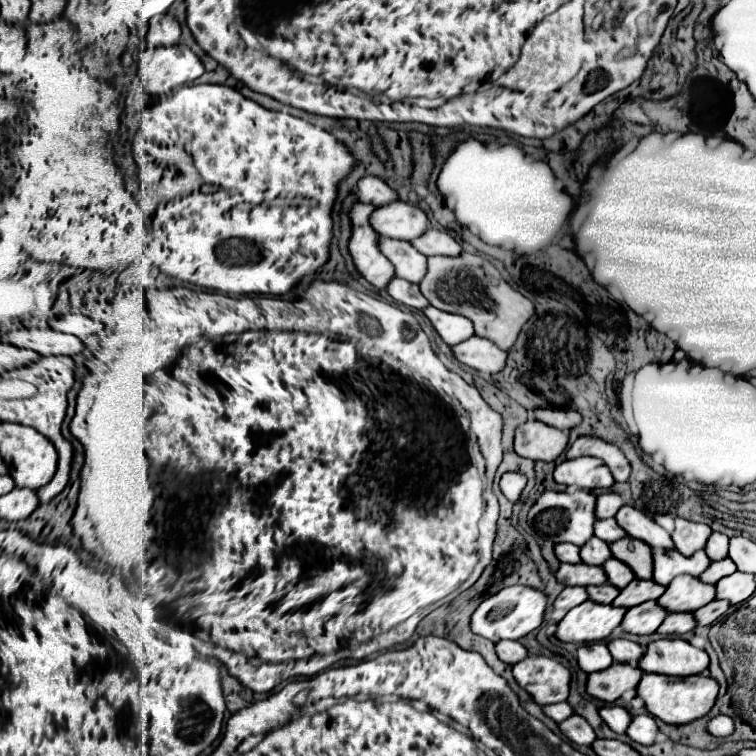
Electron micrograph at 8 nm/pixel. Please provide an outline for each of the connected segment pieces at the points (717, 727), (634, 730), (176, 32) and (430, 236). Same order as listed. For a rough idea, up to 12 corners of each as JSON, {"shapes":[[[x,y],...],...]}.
{"shapes":[[[717,716],[707,724],[713,736],[733,734],[731,716]],[[651,714],[635,716],[627,736],[639,744],[653,744],[657,732]],[[151,18],[147,46],[171,46],[181,36],[177,18]],[[427,230],[411,244],[425,256],[457,256],[461,244],[445,230]]]}

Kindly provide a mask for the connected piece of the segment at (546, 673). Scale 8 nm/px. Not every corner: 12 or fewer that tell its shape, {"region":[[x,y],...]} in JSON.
{"region":[[527,656],[513,676],[541,706],[565,702],[571,672]]}

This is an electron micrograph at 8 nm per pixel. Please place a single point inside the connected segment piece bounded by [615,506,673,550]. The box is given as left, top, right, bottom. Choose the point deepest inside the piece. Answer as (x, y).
(635, 523)

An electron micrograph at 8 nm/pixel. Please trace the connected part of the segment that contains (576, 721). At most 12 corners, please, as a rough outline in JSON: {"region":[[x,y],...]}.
{"region":[[571,716],[559,724],[575,744],[591,746],[597,740],[585,718]]}

